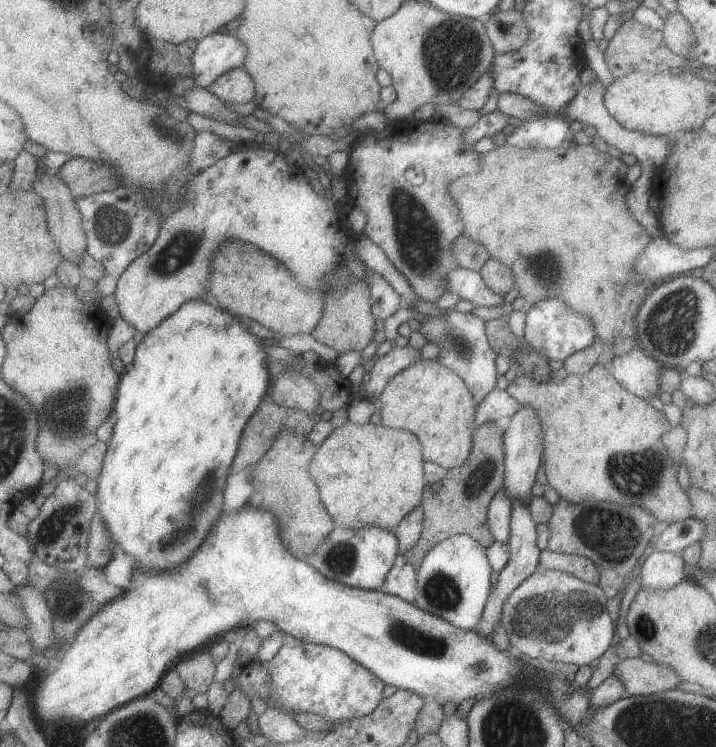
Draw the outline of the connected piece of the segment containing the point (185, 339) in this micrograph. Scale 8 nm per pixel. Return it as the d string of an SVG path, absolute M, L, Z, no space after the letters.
M208 300L188 301L175 315L167 318L156 330L145 335L138 344L134 367L122 375L119 397L115 403L115 412L118 413L119 421L114 438L109 444L110 450L102 476L98 480L100 513L106 519L117 546L123 546L126 552L138 559L137 568L170 570L184 564L202 546L202 542L208 538L218 518L225 513L225 492L229 487L229 478L233 473L236 457L239 456L245 430L252 417L262 408L265 398L271 394L274 386L274 379L270 374L270 357L271 354L266 352L266 344L250 330L244 318L222 306L216 308L214 304L208 303Z

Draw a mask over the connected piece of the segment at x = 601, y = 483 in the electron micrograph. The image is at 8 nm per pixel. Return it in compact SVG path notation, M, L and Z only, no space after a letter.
M596 363L592 370L589 370L586 374L569 374L566 378L554 378L550 381L538 382L529 376L519 373L518 376L509 382L507 387L508 394L513 396L520 405L530 405L541 418L542 428L543 428L543 455L541 456L544 460L545 473L547 474L547 487L554 488L556 492L565 501L570 501L571 503L583 503L583 502L594 502L596 500L612 500L616 504L624 505L638 505L646 510L652 516L656 517L660 521L661 525L664 523L675 523L678 521L686 520L688 517L693 516L693 504L691 503L689 494L682 489L680 483L678 483L678 470L676 464L669 457L667 448L662 442L662 435L666 434L673 426L670 421L666 418L663 411L659 411L654 408L646 399L637 397L631 392L628 392L619 382L616 377L612 374L610 366L604 366L600 363Z

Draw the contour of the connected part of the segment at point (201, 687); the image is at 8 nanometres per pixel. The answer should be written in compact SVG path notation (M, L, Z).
M210 649L198 651L183 657L175 665L187 686L187 696L196 698L198 694L208 694L217 681L219 664L214 662Z

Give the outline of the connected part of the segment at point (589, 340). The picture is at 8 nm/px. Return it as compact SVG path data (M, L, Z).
M555 298L542 299L525 309L527 313L524 343L537 350L544 358L550 360L565 360L571 354L594 346L595 328L591 319L582 313L577 313L562 300Z

